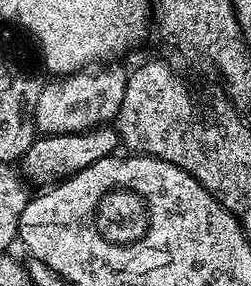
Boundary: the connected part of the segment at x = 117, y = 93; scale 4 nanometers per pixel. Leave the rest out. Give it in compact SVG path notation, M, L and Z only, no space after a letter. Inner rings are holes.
M115 62L108 63L106 66L95 66L90 70L84 70L82 72L72 72L69 76L61 76L58 78L48 79L48 84L44 83L39 89L39 97L37 98L37 110L35 111L35 126L36 129L44 136L56 136L57 134L77 134L78 132L84 132L90 128L101 128L110 125L112 121L116 119L121 110L121 98L125 98L125 86L129 79L129 73L123 68L118 68L120 65Z

